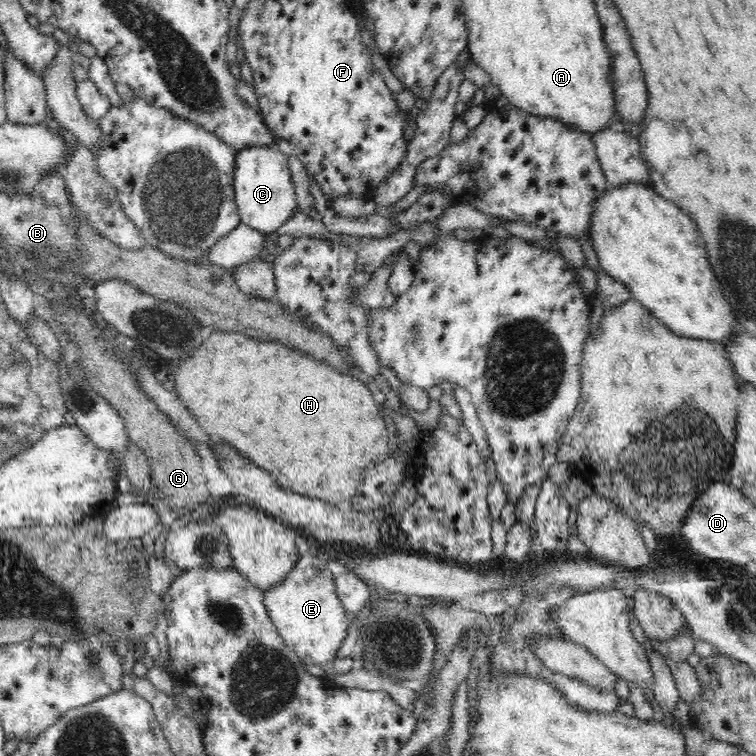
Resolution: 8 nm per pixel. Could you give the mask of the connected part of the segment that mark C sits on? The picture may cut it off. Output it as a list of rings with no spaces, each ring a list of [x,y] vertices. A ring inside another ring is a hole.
[[[251,146],[236,152],[233,187],[241,224],[262,234],[271,234],[277,233],[280,226],[292,218],[298,205],[288,158],[274,146]]]

